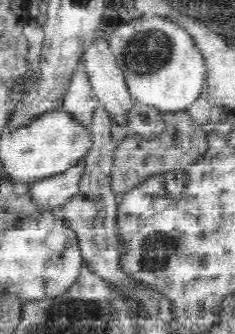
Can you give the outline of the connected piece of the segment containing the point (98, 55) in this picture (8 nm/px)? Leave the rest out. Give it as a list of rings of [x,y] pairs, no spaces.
[[[103,34],[96,36],[95,42],[84,51],[80,64],[87,70],[95,95],[100,96],[98,100],[112,122],[129,130],[129,110],[136,100]]]

